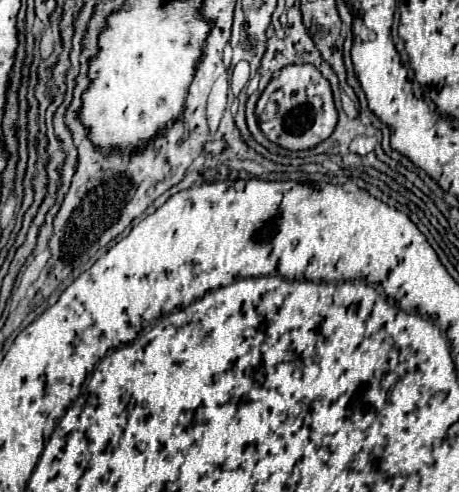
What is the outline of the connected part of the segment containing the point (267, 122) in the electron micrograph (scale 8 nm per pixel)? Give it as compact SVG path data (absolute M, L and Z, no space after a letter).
M289 65L279 77L271 79L257 101L257 117L261 131L271 143L285 149L311 149L325 141L337 125L337 109L329 81L313 65Z

